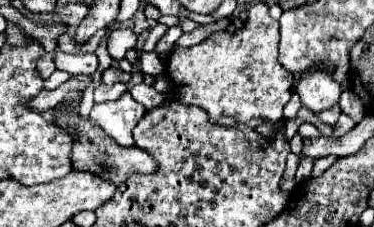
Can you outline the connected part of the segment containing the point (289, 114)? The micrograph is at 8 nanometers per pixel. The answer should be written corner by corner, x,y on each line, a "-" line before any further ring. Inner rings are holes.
292,88
292,92
293,93
290,101
286,104
285,108
283,109
283,115
285,120
289,120
295,117
302,106
299,96
297,95
294,88

